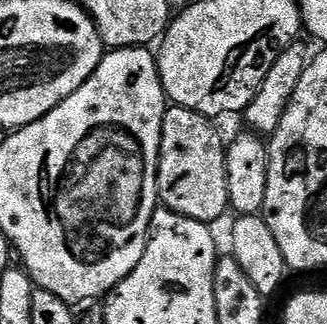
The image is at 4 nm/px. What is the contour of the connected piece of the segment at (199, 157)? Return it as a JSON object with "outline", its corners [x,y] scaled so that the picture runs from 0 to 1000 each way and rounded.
{"outline":[[[514,327],[498,352],[498,407],[492,410],[492,460],[486,463],[486,531],[480,534],[480,583],[495,636],[529,657],[554,657],[554,670],[578,670],[590,682],[615,682],[636,694],[697,660],[700,559],[694,556],[694,454],[688,429],[670,420],[648,370],[630,355],[609,355],[590,336]]]}

